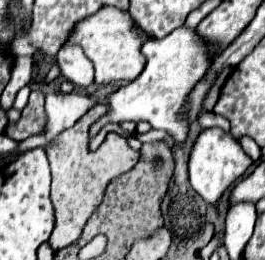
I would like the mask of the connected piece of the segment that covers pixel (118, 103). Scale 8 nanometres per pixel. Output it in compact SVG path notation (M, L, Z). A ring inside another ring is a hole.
M179 27L169 35L165 35L163 39L155 39L155 37L147 39L143 43L143 55L147 59L143 73L131 83L121 85L119 89L107 95L109 111L91 125L89 139L95 139L97 133L109 123L119 125L125 121L147 121L153 129L167 131L177 143L185 141L189 133L189 125L187 121L183 121L185 99L187 93L191 93L191 89L195 87L195 83L209 69L215 49L203 43L203 39L199 39L197 33L193 33L193 29Z

